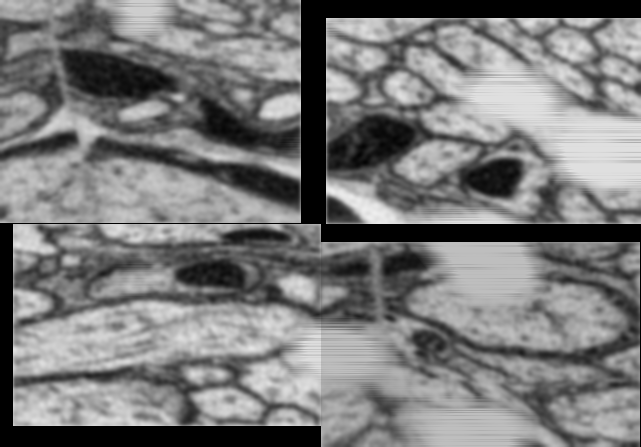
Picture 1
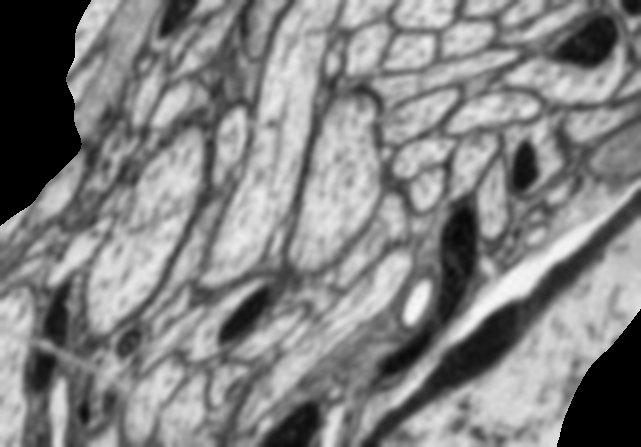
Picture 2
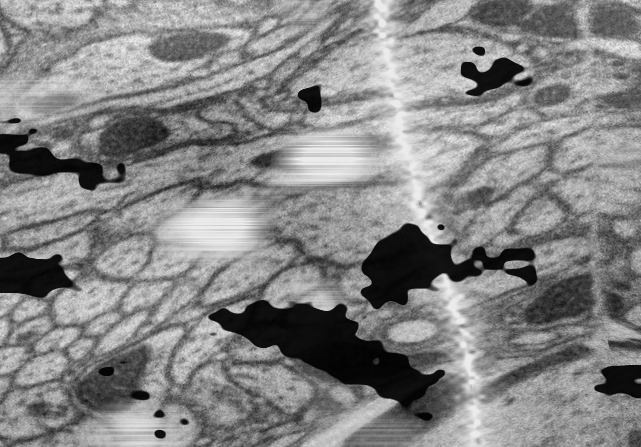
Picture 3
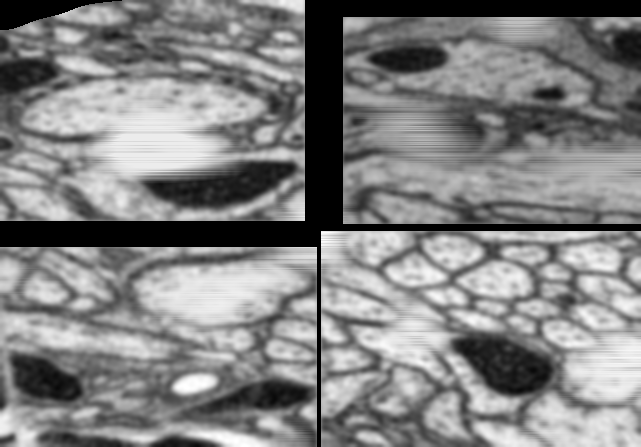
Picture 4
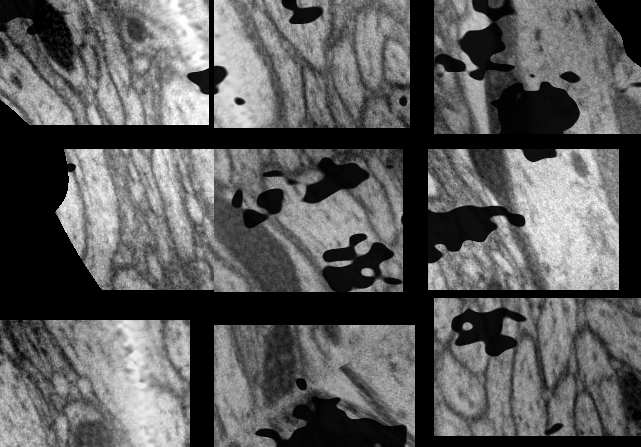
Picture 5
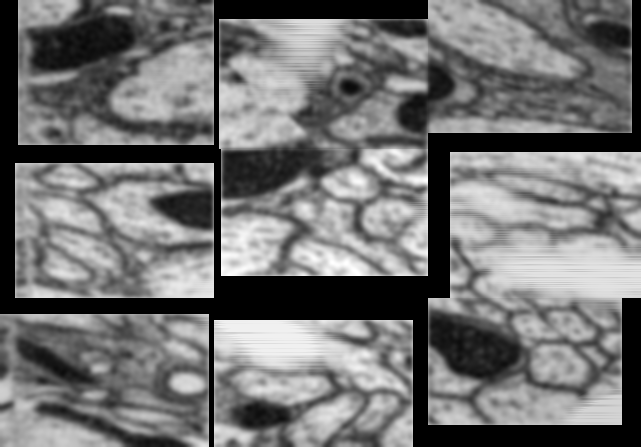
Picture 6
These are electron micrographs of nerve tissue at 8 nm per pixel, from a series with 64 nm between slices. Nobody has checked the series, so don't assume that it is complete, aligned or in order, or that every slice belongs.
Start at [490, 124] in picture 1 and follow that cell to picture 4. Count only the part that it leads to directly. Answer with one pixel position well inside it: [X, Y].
[340, 360]

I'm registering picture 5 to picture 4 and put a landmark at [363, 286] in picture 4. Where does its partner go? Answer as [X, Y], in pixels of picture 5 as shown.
[501, 383]

